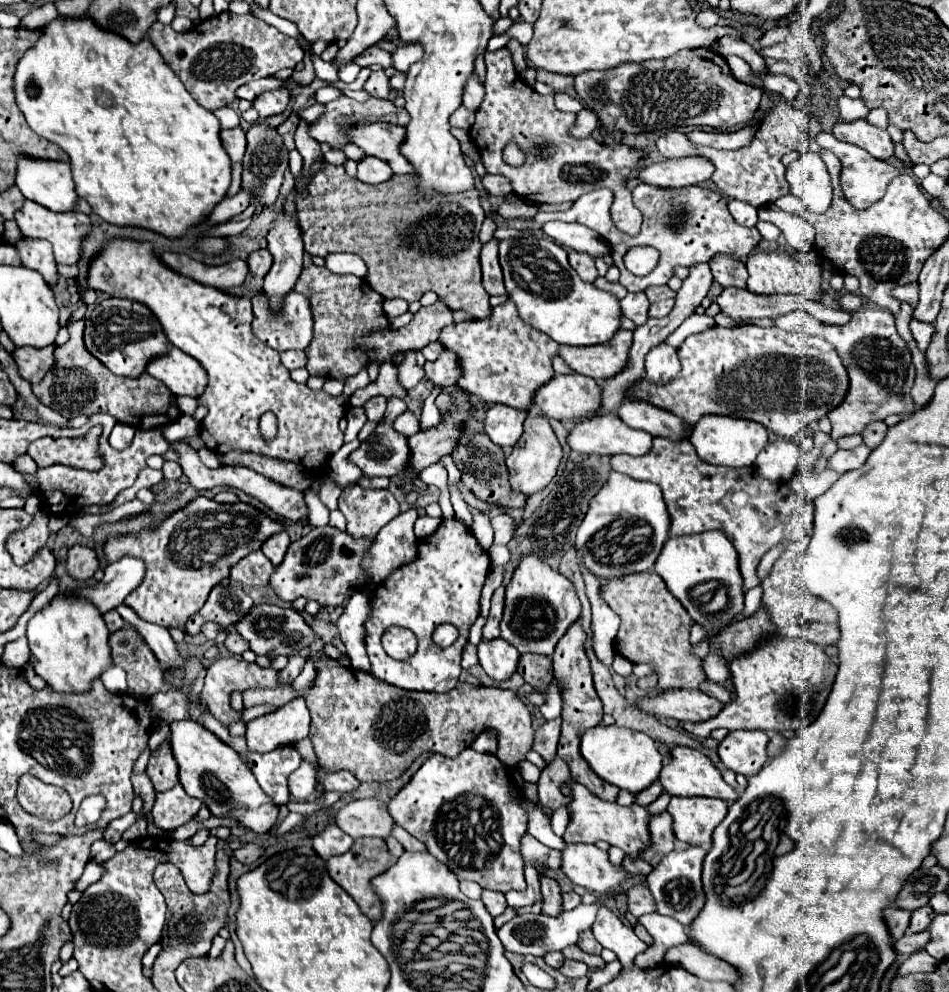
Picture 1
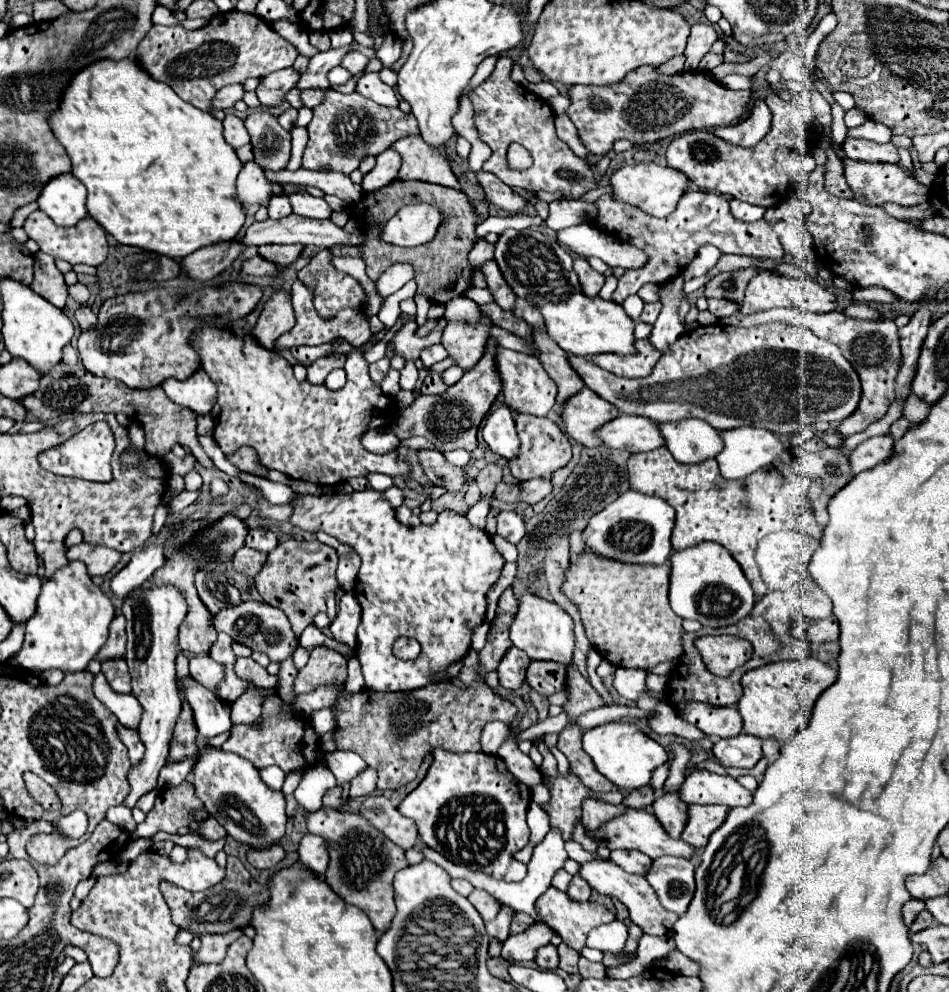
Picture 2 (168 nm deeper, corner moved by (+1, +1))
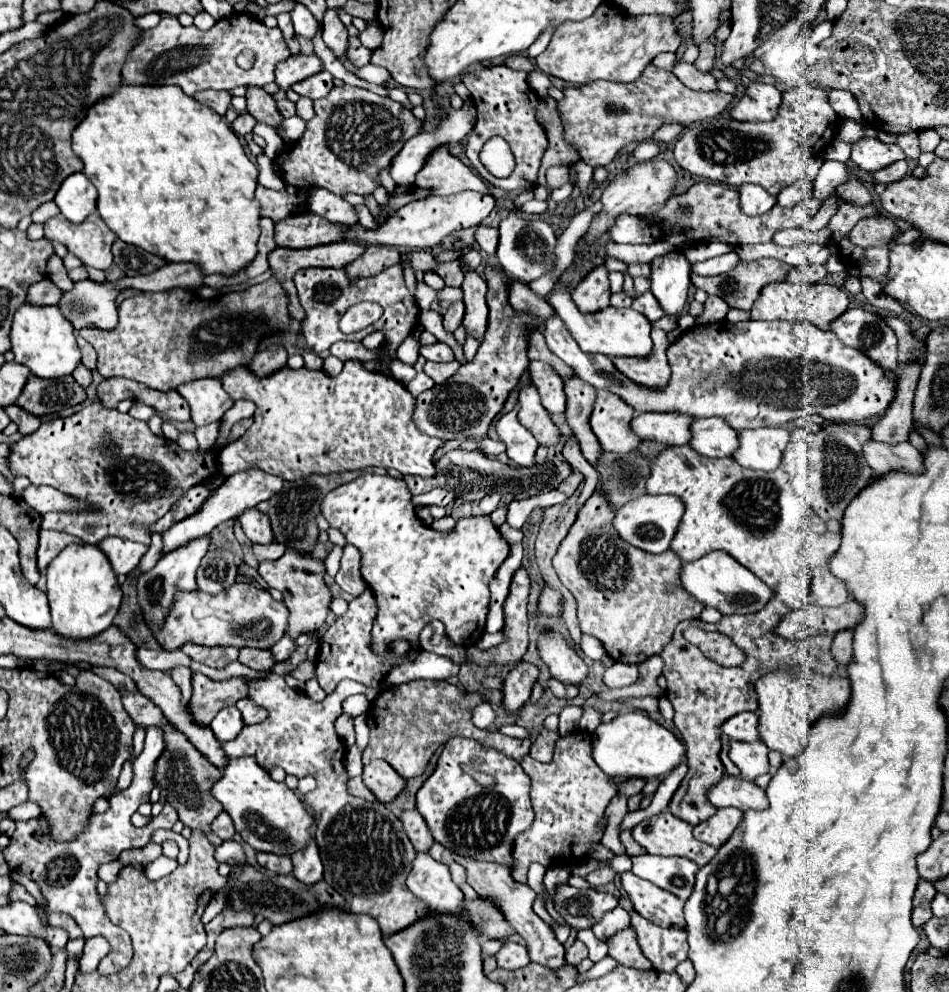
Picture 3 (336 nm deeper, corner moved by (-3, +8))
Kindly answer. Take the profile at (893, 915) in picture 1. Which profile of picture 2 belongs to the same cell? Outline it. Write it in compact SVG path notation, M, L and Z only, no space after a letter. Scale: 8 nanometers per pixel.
M918 898L908 900L908 902L904 904L904 922L910 926L910 924L914 922L914 918L918 916L918 912L924 910L924 906L926 906L924 900L918 900Z

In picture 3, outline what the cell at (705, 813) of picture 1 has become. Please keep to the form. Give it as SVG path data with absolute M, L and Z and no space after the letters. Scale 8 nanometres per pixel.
M732 807L718 809L708 821L694 827L694 835L700 841L718 849L732 835L732 829L736 829L740 819L742 819L740 809L732 809Z

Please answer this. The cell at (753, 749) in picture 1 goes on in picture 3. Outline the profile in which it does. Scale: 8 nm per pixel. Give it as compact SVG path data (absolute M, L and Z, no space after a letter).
M730 741L730 759L748 781L768 771L768 747L762 741Z

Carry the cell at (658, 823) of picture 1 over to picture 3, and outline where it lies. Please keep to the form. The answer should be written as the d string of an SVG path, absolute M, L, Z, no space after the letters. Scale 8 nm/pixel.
M774 597L768 601L764 609L760 609L754 615L724 615L716 623L716 631L728 635L734 643L738 643L740 649L746 651L746 661L740 667L728 669L720 667L714 661L706 659L702 651L696 651L692 643L688 643L682 635L686 627L700 627L706 631L712 631L712 623L702 623L700 619L690 619L682 621L676 631L674 639L668 643L668 647L660 653L664 659L664 677L668 679L666 687L666 697L674 705L674 725L682 733L682 743L686 745L686 755L688 755L688 775L684 779L686 783L686 793L680 799L680 787L670 799L670 813L676 815L678 819L684 819L690 825L698 825L712 817L716 813L716 807L706 799L706 789L716 783L722 773L724 765L718 757L720 753L720 731L718 727L732 715L752 709L756 711L758 699L754 693L754 681L768 671L774 671L778 667L802 667L802 669L812 669L822 675L834 675L838 669L838 663L830 655L830 643L832 635L816 635L808 637L804 641L796 641L796 653L792 653L792 641L782 639L780 635L774 633L776 627L776 607L774 607Z

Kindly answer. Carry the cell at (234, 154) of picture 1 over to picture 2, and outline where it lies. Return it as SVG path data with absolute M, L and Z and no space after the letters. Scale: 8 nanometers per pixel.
M228 114L224 118L224 138L234 150L238 150L240 146L250 142L250 134L248 134L244 122L234 114Z

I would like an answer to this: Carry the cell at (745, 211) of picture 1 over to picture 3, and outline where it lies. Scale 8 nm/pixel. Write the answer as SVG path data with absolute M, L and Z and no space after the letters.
M742 185L740 187L740 209L746 215L762 215L776 205L776 197L764 193L762 187Z

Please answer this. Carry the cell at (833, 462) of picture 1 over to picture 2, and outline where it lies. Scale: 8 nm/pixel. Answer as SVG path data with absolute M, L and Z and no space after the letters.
M874 436L874 438L868 438L866 442L858 444L856 450L850 454L852 472L860 474L864 470L874 468L876 464L880 464L882 460L886 460L888 456L892 456L892 448L894 448L892 436Z

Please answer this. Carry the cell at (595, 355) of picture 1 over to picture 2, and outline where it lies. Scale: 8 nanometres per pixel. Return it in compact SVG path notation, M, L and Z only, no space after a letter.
M636 340L638 354L632 356L590 356L594 364L600 364L600 368L624 376L624 378L644 378L652 372L654 364L662 356L648 340Z

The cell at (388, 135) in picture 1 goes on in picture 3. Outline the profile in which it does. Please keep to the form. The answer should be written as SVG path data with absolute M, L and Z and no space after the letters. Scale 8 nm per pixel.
M436 147L420 173L416 175L416 185L432 189L434 195L454 195L460 191L480 191L488 193L482 179L474 173L474 169L466 167L458 157L450 155L448 147Z

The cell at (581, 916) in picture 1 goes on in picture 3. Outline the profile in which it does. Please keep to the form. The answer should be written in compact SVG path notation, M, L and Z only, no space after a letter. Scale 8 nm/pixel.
M504 941L502 949L496 953L496 959L498 959L498 967L502 967L502 969L520 969L530 963L528 949L524 945L512 943L512 941Z

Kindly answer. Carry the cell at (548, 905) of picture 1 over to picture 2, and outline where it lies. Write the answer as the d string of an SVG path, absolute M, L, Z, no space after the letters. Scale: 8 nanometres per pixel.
M550 886L536 902L540 916L550 928L562 936L562 940L574 948L582 950L586 946L586 936L592 928L612 922L616 916L598 902L574 902L566 892Z

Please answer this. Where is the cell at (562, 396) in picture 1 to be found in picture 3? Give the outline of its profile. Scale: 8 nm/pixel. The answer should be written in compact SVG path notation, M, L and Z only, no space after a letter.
M602 389L596 393L596 403L590 413L590 427L604 451L628 453L638 447L640 439L630 431L632 417L634 409L614 393Z

